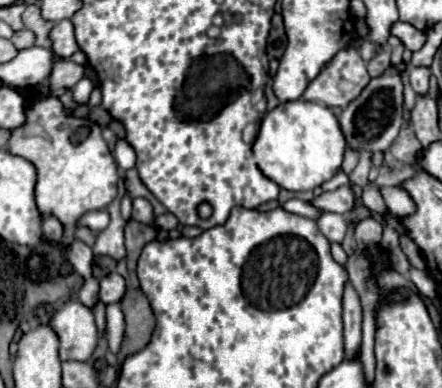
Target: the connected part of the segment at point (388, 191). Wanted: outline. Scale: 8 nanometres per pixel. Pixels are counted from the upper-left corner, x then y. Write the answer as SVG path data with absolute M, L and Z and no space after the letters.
M382 188L382 196L386 200L386 204L390 206L390 212L394 214L410 214L414 212L414 202L410 200L410 196L406 196L406 192L402 192L402 188Z

